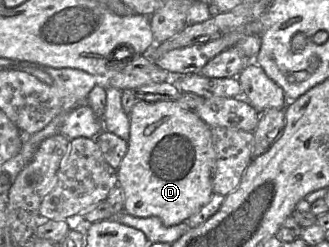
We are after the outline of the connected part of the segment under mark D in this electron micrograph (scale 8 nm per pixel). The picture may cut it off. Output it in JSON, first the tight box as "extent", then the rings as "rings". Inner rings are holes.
{"extent":[117,100,216,227],"rings":[[[137,100],[128,117],[128,149],[117,169],[118,185],[124,192],[124,211],[135,217],[158,217],[168,227],[186,222],[214,194],[212,179],[216,153],[211,127],[194,110],[181,106],[177,101]]]}

